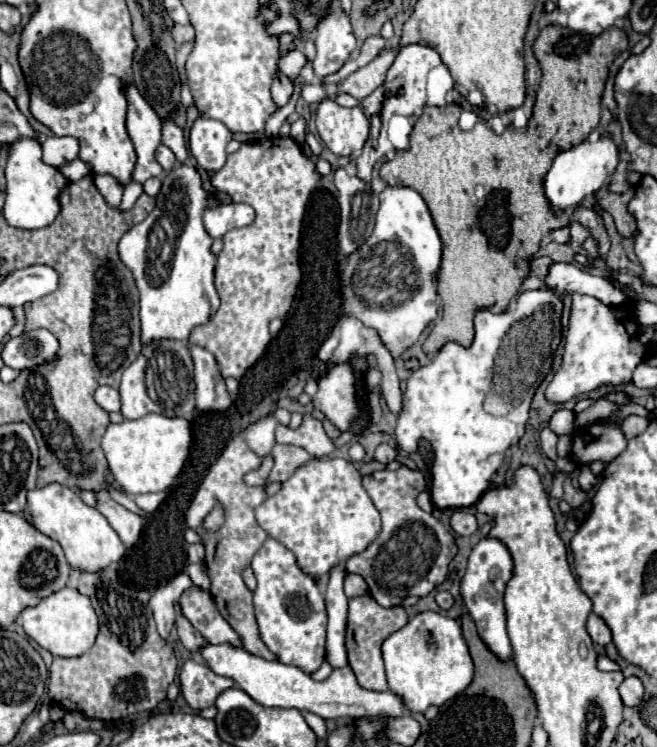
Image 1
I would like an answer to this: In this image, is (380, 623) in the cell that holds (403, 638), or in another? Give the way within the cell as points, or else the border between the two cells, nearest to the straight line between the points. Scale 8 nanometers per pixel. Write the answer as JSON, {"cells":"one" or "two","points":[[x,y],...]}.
{"cells":"two","points":[[389,690],[387,677],[385,676],[385,663],[383,662],[381,652],[382,643],[386,637],[404,627],[409,621],[410,616]]}

